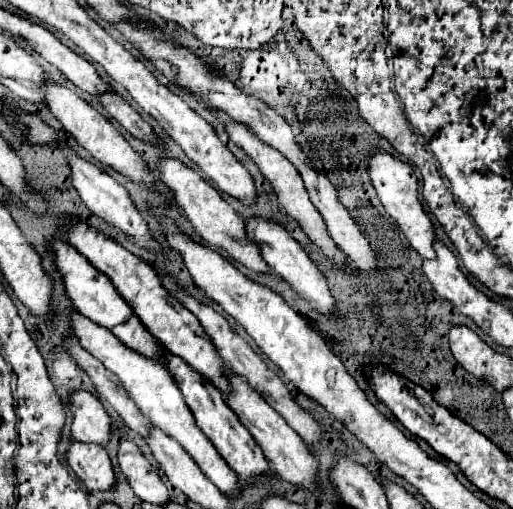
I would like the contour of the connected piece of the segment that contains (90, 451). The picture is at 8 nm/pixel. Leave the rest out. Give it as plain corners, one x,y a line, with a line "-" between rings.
72,442
68,464
88,490
112,490
116,484
110,456
102,446
82,446
82,442

